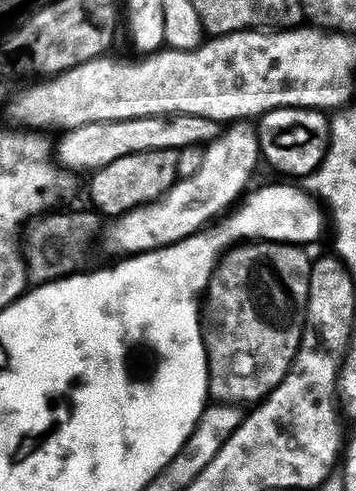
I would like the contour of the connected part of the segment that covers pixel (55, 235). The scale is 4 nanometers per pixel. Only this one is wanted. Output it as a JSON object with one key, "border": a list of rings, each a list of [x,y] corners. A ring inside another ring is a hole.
{"border":[[[94,210],[71,211],[68,215],[60,213],[48,213],[42,217],[36,217],[25,228],[25,258],[27,261],[27,278],[32,284],[42,285],[53,283],[56,279],[65,279],[68,275],[80,274],[79,262],[95,247],[95,242],[100,242],[101,232],[105,223]]]}

